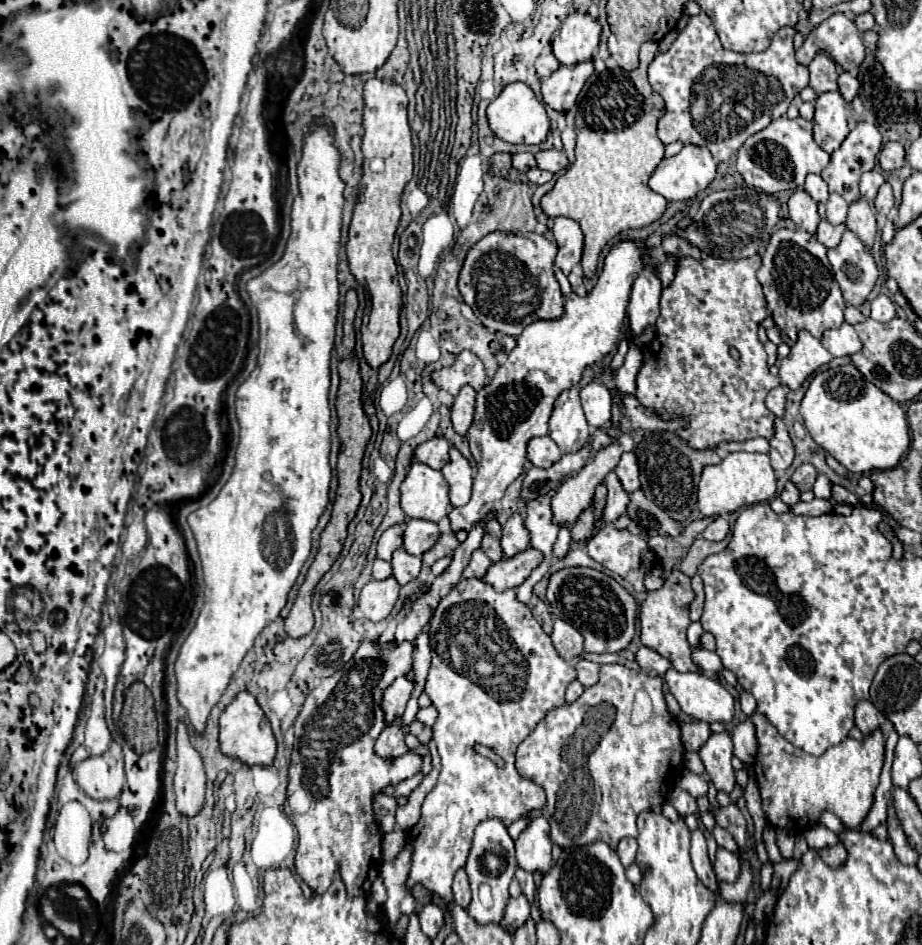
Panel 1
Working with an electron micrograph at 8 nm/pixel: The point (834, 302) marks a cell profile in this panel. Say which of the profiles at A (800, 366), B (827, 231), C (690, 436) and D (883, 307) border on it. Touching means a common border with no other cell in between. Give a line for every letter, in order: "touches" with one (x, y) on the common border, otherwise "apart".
A: touches (805, 330)
B: touches (821, 242)
C: touches (762, 287)
D: apart

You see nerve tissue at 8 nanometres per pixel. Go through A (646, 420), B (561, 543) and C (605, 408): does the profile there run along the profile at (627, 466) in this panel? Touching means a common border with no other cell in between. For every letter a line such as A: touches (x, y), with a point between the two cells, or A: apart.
A: apart
B: apart
C: apart

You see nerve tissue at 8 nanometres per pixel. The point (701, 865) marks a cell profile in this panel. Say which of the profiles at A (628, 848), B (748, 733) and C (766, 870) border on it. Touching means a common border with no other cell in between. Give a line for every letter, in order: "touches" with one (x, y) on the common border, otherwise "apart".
A: apart
B: apart
C: apart

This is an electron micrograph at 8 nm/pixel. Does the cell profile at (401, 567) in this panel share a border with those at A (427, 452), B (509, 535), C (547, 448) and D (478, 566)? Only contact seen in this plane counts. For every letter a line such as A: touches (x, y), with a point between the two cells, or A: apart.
A: apart
B: apart
C: apart
D: apart

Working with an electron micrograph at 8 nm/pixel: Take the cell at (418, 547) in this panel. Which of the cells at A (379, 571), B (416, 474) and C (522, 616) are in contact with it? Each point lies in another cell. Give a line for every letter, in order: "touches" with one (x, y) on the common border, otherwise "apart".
A: apart
B: touches (424, 519)
C: apart

